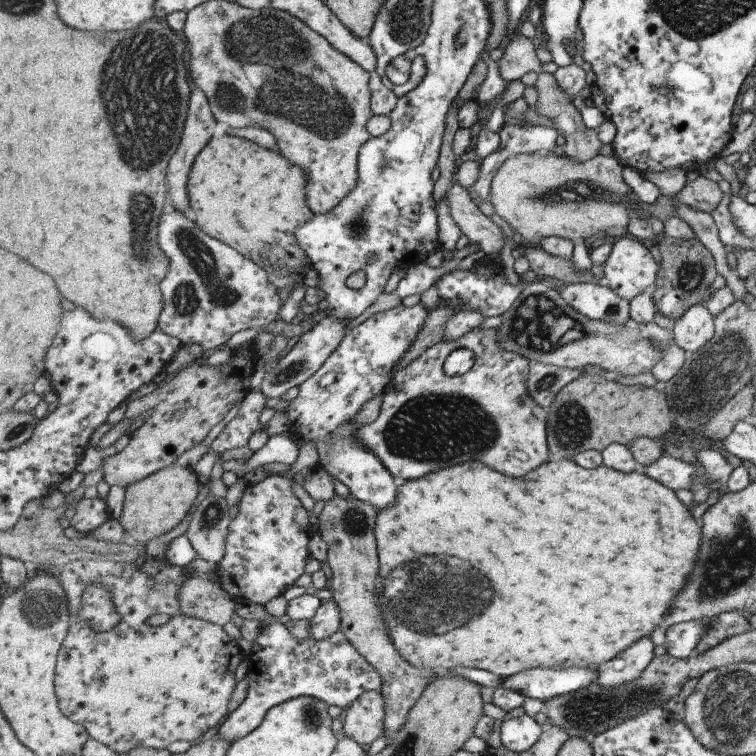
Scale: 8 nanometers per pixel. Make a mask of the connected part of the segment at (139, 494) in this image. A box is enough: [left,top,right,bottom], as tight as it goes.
[119,464,200,544]

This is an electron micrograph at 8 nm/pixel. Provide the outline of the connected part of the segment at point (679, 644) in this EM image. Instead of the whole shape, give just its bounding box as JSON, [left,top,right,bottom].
[662,617,713,658]

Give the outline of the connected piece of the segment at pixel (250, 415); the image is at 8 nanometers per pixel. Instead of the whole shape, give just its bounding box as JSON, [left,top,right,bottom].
[210,391,267,455]

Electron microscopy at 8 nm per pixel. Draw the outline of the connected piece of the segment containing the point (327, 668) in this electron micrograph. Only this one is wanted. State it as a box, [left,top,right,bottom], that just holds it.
[213,619,385,744]

